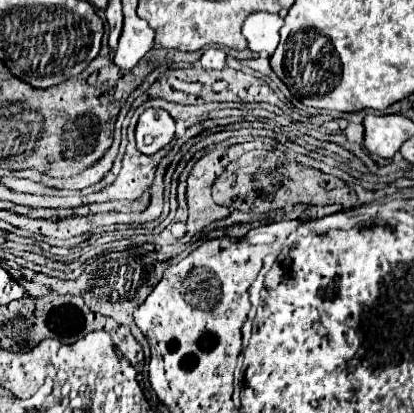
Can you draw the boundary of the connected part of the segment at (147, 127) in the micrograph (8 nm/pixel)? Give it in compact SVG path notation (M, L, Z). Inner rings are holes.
M145 109L135 127L137 149L145 155L153 155L175 137L175 121L165 109Z

